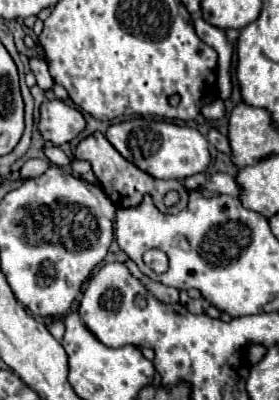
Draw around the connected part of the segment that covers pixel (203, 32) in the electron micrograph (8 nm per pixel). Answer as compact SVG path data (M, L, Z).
M195 18L193 20L193 28L197 32L197 36L209 44L211 48L217 50L219 54L219 96L223 100L227 100L231 96L231 78L229 78L229 64L231 64L231 44L225 38L225 32L211 26L209 22L205 22L203 18Z

